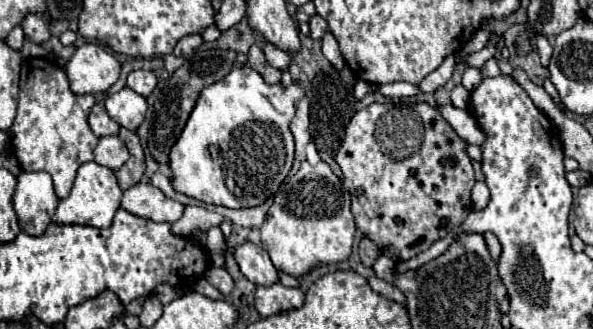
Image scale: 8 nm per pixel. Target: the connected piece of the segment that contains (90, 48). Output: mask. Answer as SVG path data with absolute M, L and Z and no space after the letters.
M85 43L75 49L65 65L69 89L75 95L105 93L119 77L121 63L97 43Z

